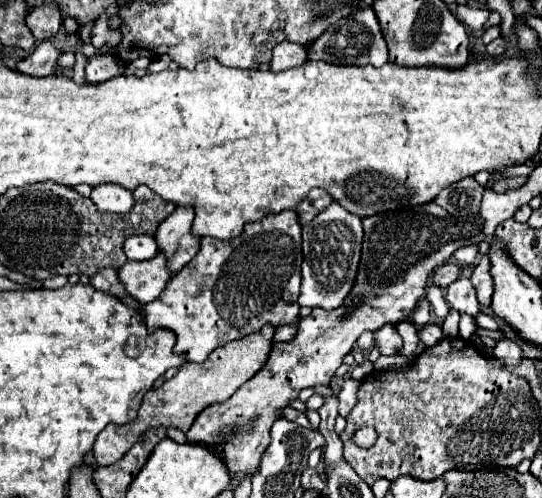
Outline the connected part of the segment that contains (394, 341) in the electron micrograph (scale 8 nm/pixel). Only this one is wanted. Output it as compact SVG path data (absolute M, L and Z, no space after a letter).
M383 325L375 331L375 345L381 349L381 355L395 355L403 347L403 339L395 325Z

